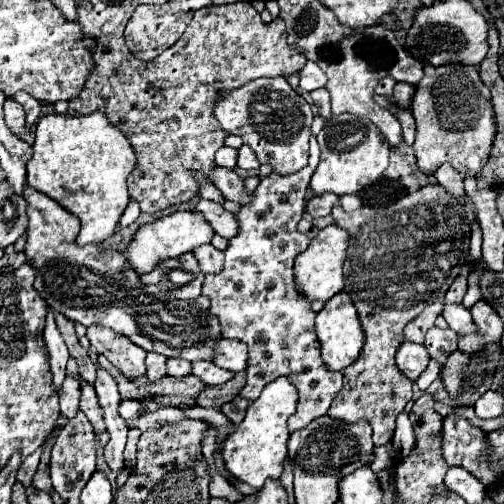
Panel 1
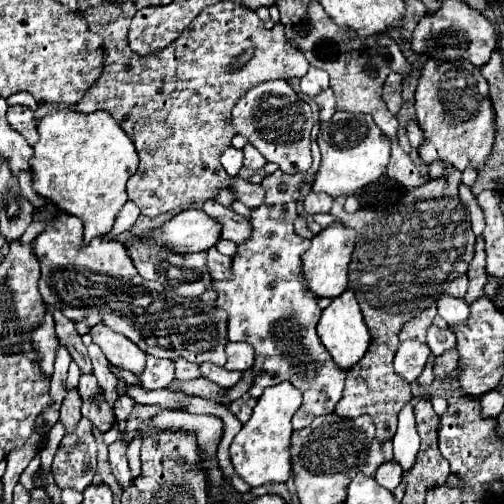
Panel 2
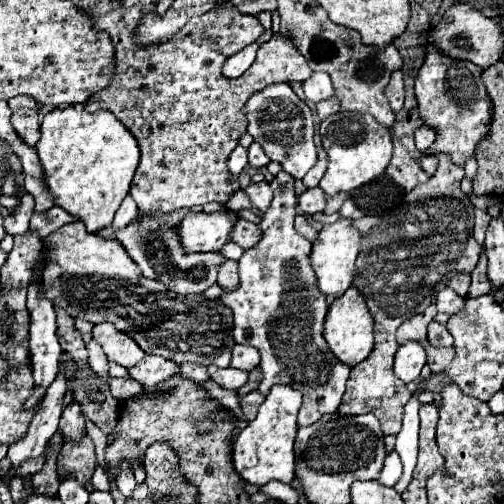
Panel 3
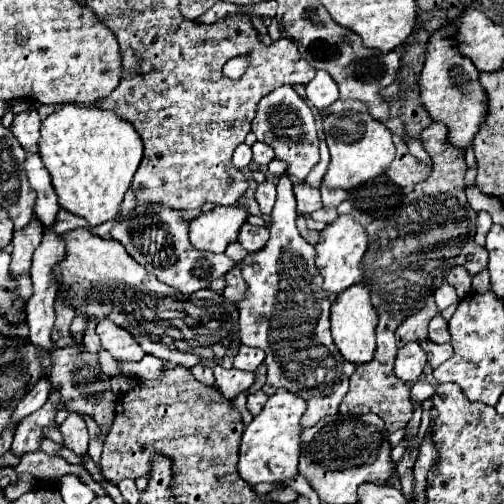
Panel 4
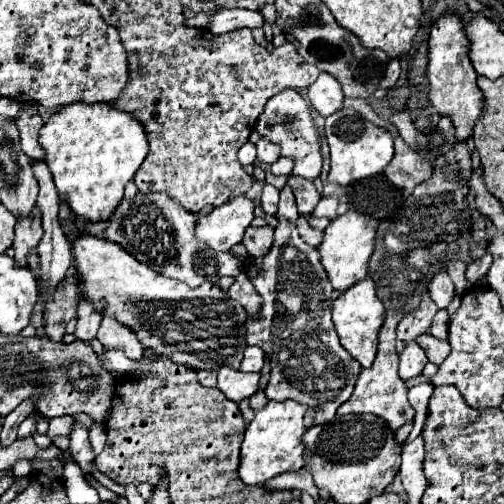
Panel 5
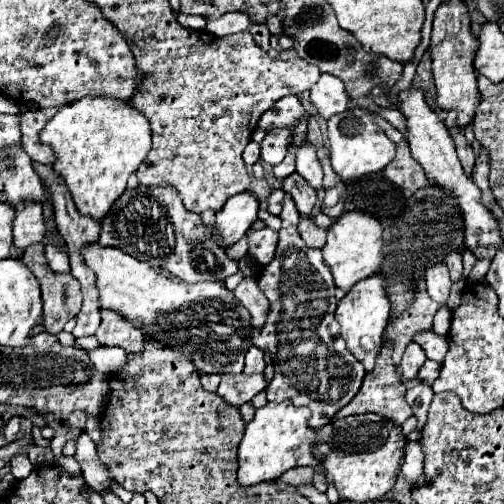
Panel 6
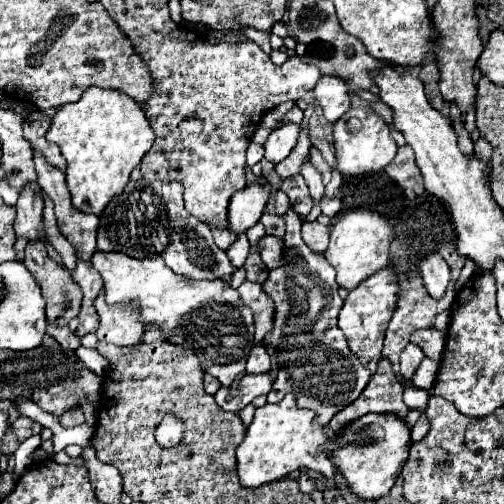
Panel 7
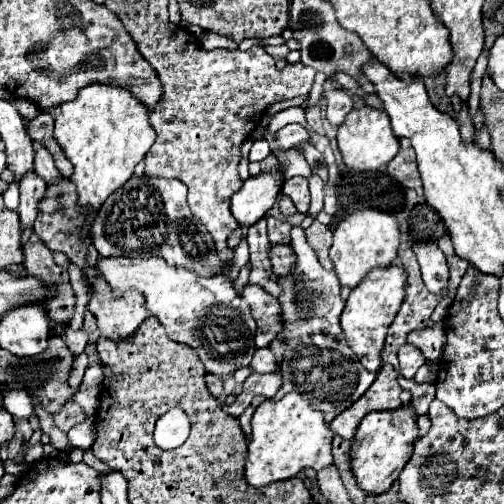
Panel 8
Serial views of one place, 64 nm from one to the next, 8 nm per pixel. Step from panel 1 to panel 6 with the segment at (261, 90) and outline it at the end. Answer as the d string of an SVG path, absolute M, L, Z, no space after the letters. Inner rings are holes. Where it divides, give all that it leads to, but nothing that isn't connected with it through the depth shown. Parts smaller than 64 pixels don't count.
M296 94L284 96L282 100L276 100L272 108L268 108L260 122L258 128L264 130L266 134L278 134L282 130L296 130L300 120L304 116L304 106ZM308 136L300 146L296 146L296 172L304 176L316 190L322 186L322 166L316 156L316 146Z

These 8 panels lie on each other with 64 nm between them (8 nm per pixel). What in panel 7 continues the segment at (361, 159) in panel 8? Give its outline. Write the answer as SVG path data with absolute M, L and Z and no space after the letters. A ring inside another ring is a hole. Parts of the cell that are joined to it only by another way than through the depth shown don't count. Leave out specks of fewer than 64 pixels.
M350 108L340 120L334 122L334 150L336 168L344 176L360 176L366 172L378 172L388 166L396 156L396 142L388 134L386 122L374 114L372 108Z

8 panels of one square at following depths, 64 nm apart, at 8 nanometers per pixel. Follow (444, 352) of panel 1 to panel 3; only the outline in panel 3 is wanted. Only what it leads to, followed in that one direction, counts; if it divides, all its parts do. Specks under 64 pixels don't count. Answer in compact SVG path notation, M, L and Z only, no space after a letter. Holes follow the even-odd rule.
M432 322L428 326L428 342L432 346L436 346L436 348L446 348L446 346L454 344L454 338L452 338L452 334L444 326L440 326L438 322Z

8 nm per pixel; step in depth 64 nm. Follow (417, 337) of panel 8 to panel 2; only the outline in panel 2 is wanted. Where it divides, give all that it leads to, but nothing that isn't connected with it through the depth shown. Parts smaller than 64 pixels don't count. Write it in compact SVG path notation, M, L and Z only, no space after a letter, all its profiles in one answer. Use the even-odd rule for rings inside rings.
M448 350L442 356L432 358L432 362L434 362L434 374L436 377L447 376L458 370L460 356L458 356L458 350Z

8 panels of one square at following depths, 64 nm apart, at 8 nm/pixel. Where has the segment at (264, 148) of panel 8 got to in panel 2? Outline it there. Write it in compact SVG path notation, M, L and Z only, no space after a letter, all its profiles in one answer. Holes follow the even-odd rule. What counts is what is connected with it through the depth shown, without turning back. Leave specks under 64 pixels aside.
M226 148L222 154L220 154L220 162L222 162L222 168L230 174L230 176L236 176L238 170L242 168L242 150L236 150L236 148Z

